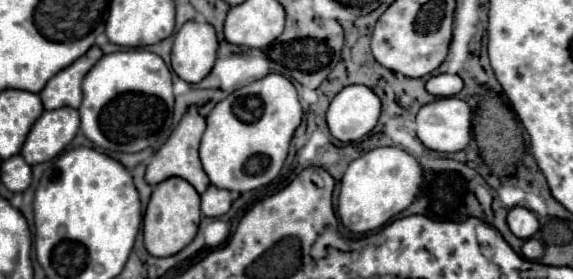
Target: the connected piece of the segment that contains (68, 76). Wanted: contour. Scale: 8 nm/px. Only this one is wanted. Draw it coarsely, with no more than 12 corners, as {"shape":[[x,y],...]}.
{"shape":[[93,45],[39,93],[45,109],[79,107],[81,83],[103,57]]}

